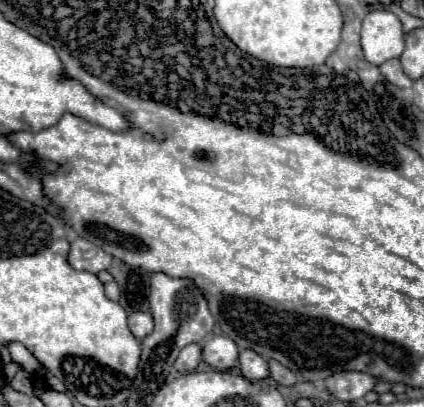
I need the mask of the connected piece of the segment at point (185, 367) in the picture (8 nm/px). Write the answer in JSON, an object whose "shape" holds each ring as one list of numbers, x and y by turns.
{"shape":[[189,344,187,348,183,348,183,352,179,352,179,356,175,360,175,370,179,370,181,374,193,372,199,362,201,362,201,346]]}

